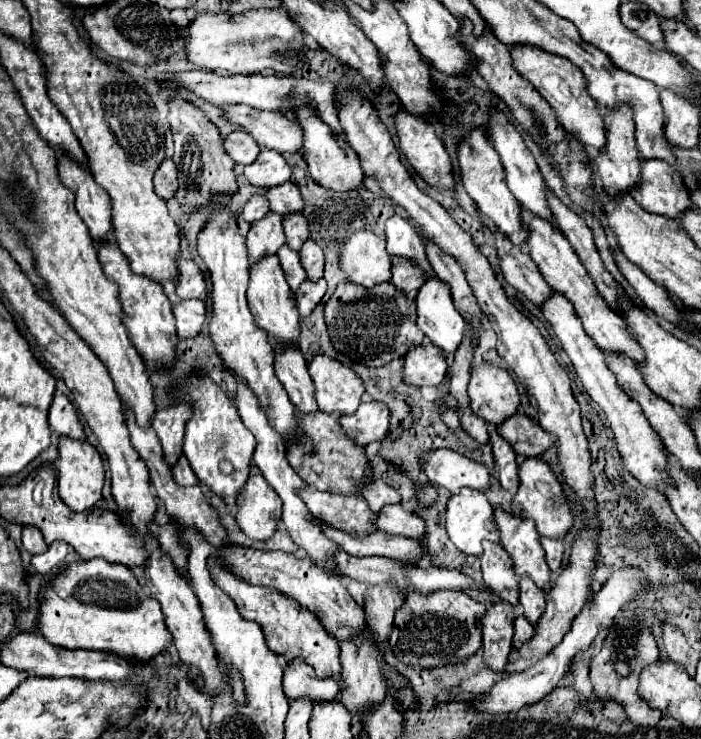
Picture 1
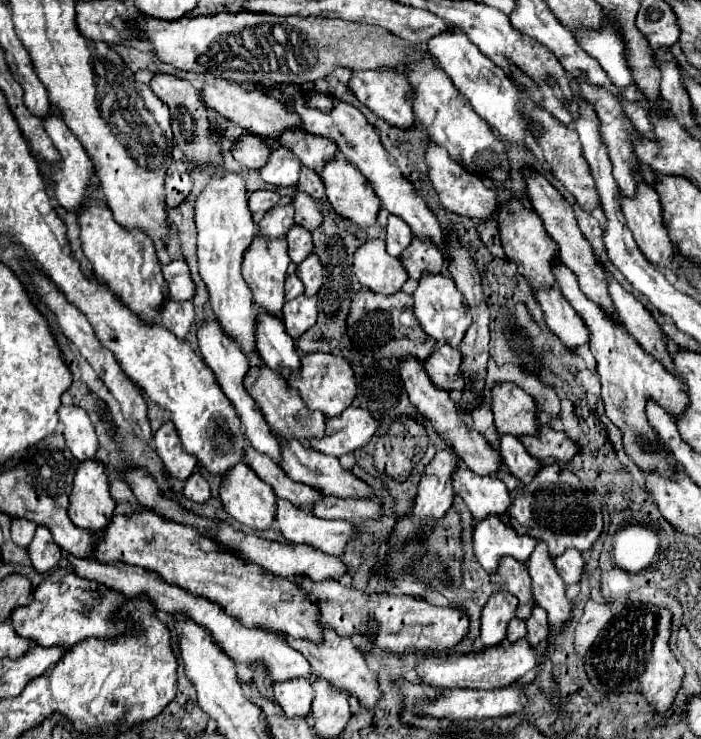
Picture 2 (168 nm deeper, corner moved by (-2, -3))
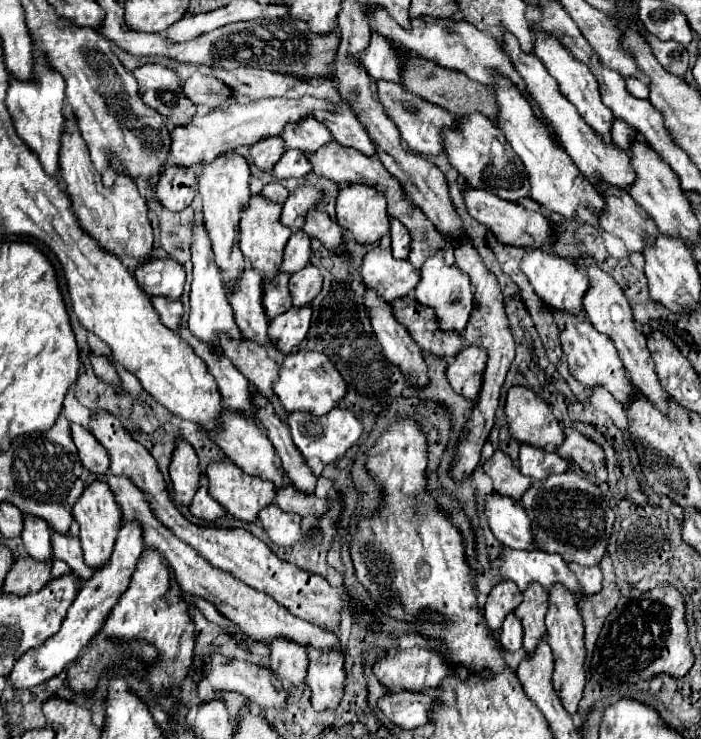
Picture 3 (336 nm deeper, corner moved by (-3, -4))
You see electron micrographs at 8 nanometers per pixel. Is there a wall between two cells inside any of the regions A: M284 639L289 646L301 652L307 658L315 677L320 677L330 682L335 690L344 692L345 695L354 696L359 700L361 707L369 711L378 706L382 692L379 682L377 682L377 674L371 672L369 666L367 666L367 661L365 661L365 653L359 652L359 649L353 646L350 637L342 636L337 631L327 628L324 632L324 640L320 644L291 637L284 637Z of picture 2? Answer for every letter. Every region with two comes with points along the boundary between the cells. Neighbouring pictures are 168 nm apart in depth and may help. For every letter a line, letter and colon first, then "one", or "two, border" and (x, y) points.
A: one

